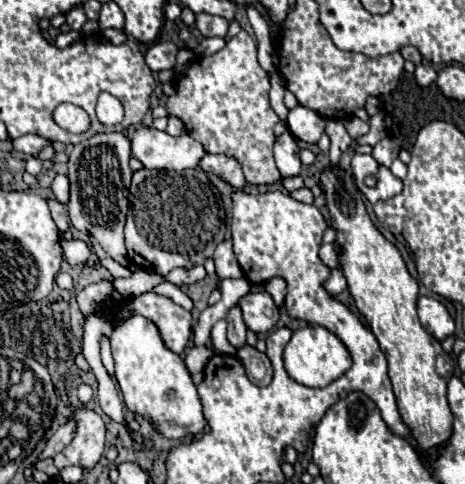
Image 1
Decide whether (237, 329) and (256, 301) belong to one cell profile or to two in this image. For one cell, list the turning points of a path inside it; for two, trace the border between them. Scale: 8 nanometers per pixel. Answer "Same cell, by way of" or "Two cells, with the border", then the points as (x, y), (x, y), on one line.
Two cells, with the border (238, 305), (240, 311), (242, 312), (244, 323), (247, 325), (248, 330)

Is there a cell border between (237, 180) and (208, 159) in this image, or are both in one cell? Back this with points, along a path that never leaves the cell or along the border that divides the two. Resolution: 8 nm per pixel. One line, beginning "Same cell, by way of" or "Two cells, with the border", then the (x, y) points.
Same cell, by way of (223, 168)

